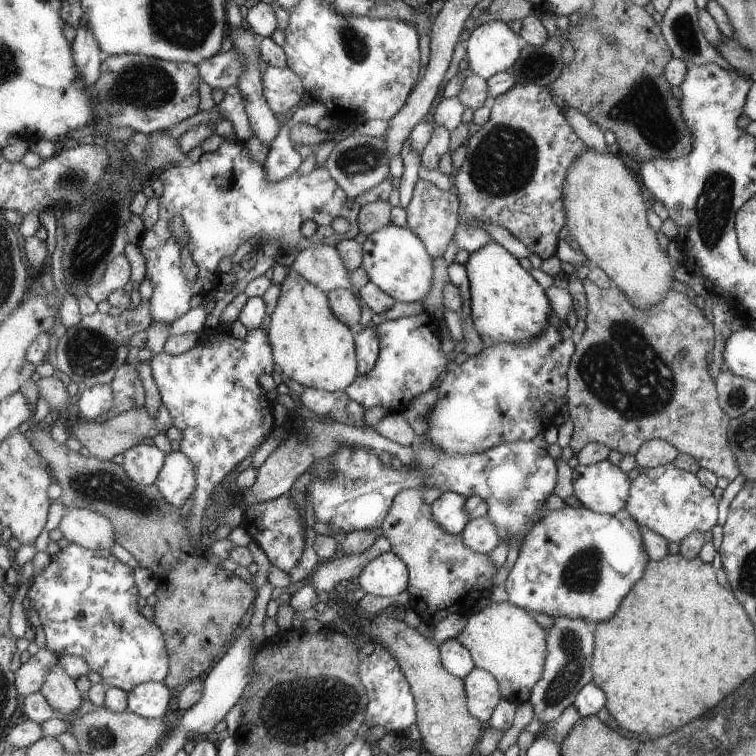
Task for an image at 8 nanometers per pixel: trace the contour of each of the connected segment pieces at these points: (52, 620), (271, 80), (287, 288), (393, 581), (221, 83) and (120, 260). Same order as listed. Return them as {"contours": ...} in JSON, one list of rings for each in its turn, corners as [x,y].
{"contours":[[[[69,544],[51,556],[49,558],[49,564],[47,564],[47,566],[45,566],[45,568],[43,568],[40,572],[35,573],[35,576],[33,575],[31,577],[31,579],[28,581],[28,590],[25,596],[28,598],[29,602],[31,602],[31,607],[38,615],[41,628],[44,632],[44,646],[47,647],[51,652],[54,652],[57,656],[69,655],[82,658],[87,663],[87,666],[93,670],[93,672],[97,672],[97,674],[99,674],[101,682],[104,685],[119,688],[119,690],[124,690],[126,693],[128,693],[141,683],[149,681],[163,682],[164,678],[167,676],[168,651],[164,644],[163,632],[156,624],[149,622],[149,620],[145,620],[143,616],[139,616],[139,608],[137,608],[137,604],[135,604],[135,600],[137,600],[137,588],[135,588],[135,584],[133,584],[131,570],[127,568],[127,565],[121,564],[119,560],[115,560],[115,558],[111,556],[109,549],[89,550],[79,546],[79,544]]],[[[267,67],[260,79],[265,102],[275,114],[285,114],[292,106],[300,104],[301,96],[304,91],[301,78],[292,70],[289,70],[289,68]]],[[[287,270],[279,286],[279,296],[266,328],[273,347],[273,362],[286,378],[304,388],[343,391],[358,375],[356,344],[353,334],[332,313],[327,294],[313,286],[301,274]]],[[[389,550],[373,558],[357,576],[365,594],[392,597],[408,588],[408,568]]],[[[230,48],[221,54],[214,54],[196,66],[199,67],[201,81],[207,86],[225,90],[237,82],[243,70],[243,60],[239,58],[239,52],[235,52],[235,48]]],[[[123,253],[117,254],[107,266],[101,280],[87,288],[87,295],[95,304],[105,300],[112,290],[122,289],[129,280],[129,262]]]]}

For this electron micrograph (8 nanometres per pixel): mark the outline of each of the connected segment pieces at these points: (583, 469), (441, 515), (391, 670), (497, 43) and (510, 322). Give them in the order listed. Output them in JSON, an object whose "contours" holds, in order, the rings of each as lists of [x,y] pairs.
{"contours":[[[[608,459],[587,466],[576,465],[572,468],[571,482],[572,494],[575,498],[583,507],[599,514],[615,514],[623,509],[628,500],[629,486],[632,484],[629,476],[626,476],[617,465],[613,465]]],[[[444,492],[430,504],[432,518],[449,534],[460,533],[469,519],[466,502],[467,498],[457,492]]],[[[374,642],[371,654],[362,657],[360,678],[368,696],[366,717],[363,722],[365,726],[369,726],[369,728],[381,726],[386,733],[401,733],[411,724],[415,724],[415,702],[409,684],[401,672],[400,663],[395,660],[395,656],[381,642]]],[[[501,20],[475,25],[466,33],[464,40],[467,68],[483,80],[507,71],[509,66],[516,64],[524,50],[521,36],[515,34],[508,24]]],[[[493,241],[487,242],[479,250],[470,252],[464,266],[470,294],[471,322],[485,347],[493,346],[497,342],[531,342],[533,338],[539,338],[545,332],[552,316],[545,290],[531,278],[529,272],[517,264],[515,256],[509,254],[505,247]]]]}

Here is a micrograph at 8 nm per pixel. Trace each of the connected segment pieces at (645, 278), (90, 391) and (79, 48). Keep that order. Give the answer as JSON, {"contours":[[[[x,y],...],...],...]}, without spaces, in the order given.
{"contours":[[[[587,149],[568,169],[568,176],[564,182],[564,206],[566,208],[567,232],[579,245],[581,254],[591,265],[601,268],[611,279],[614,286],[624,291],[629,302],[639,310],[650,310],[660,305],[668,296],[671,284],[673,266],[669,258],[659,250],[655,232],[649,228],[645,220],[645,202],[639,192],[637,182],[627,172],[623,162],[611,152],[601,154],[601,151]]],[[[95,384],[86,388],[74,401],[78,408],[77,418],[93,421],[97,416],[107,412],[113,404],[113,394],[109,384]]],[[[79,20],[72,42],[74,61],[80,68],[80,78],[87,86],[91,86],[99,76],[99,65],[102,59],[107,55],[99,50],[93,38],[93,32],[81,20]]]]}

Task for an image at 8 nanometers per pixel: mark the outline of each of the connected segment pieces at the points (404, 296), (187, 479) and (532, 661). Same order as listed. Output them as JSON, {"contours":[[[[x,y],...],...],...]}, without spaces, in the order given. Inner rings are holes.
{"contours":[[[[389,223],[366,236],[361,245],[360,267],[365,270],[369,281],[376,283],[393,300],[417,302],[423,300],[429,291],[431,257],[417,234],[407,227]]],[[[175,446],[165,454],[164,465],[154,484],[171,506],[180,508],[196,488],[196,470],[192,460]]],[[[509,601],[493,602],[479,612],[467,613],[467,622],[455,640],[465,646],[477,668],[489,671],[499,683],[501,696],[516,707],[527,702],[532,686],[540,680],[544,670],[545,632],[520,606]]]]}

